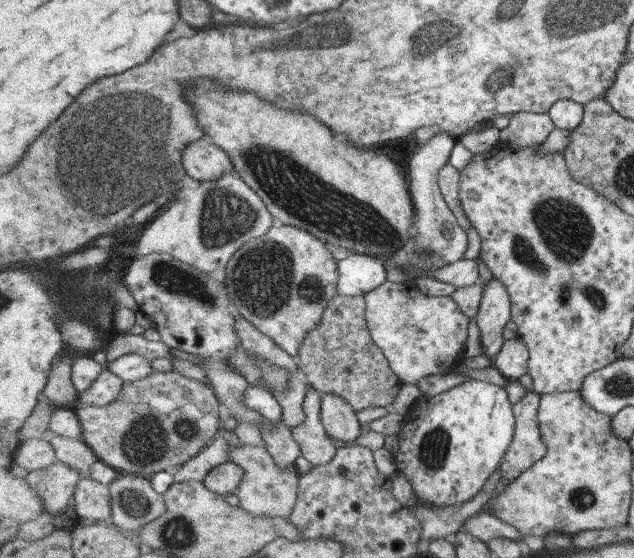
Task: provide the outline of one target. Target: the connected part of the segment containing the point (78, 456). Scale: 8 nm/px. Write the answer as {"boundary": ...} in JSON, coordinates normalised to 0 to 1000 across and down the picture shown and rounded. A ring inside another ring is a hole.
{"boundary":[[[79,776],[76,781],[91,824],[121,841],[129,855],[139,855],[144,833],[150,833],[155,826],[147,805],[132,789],[93,783]]]}

